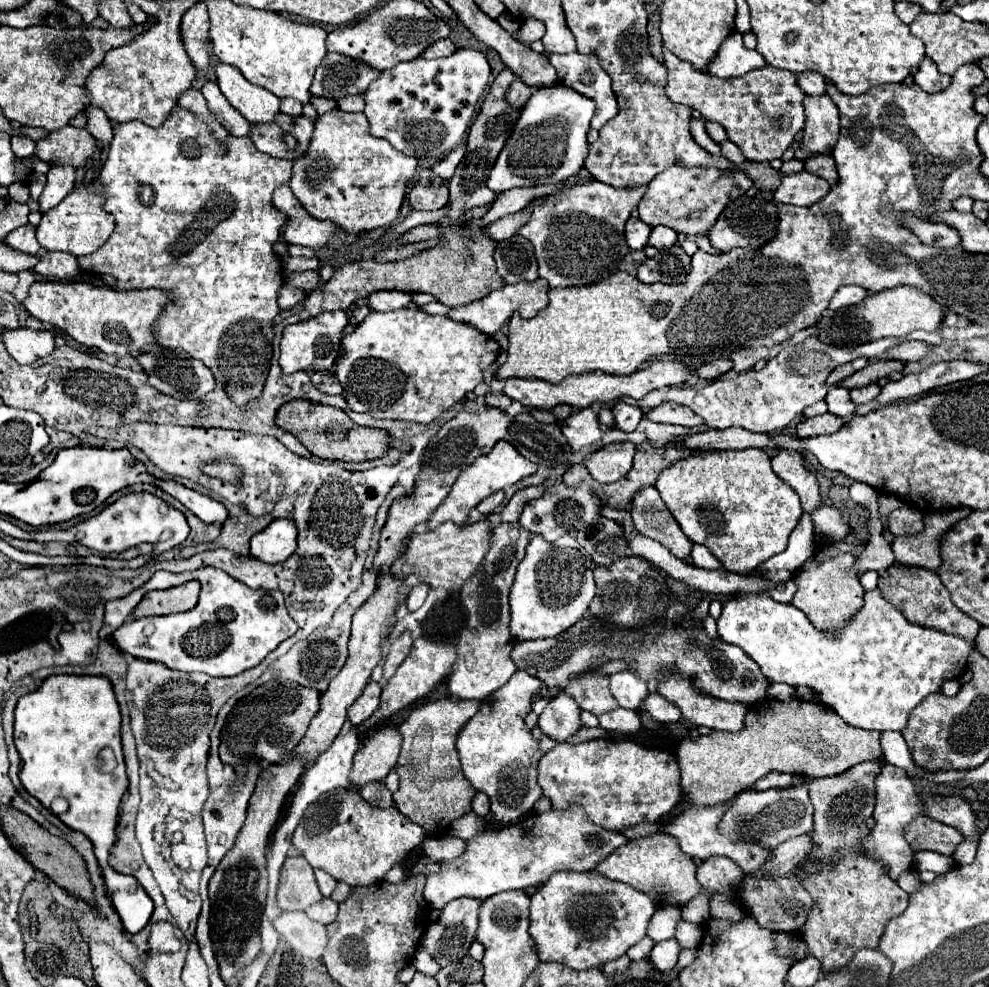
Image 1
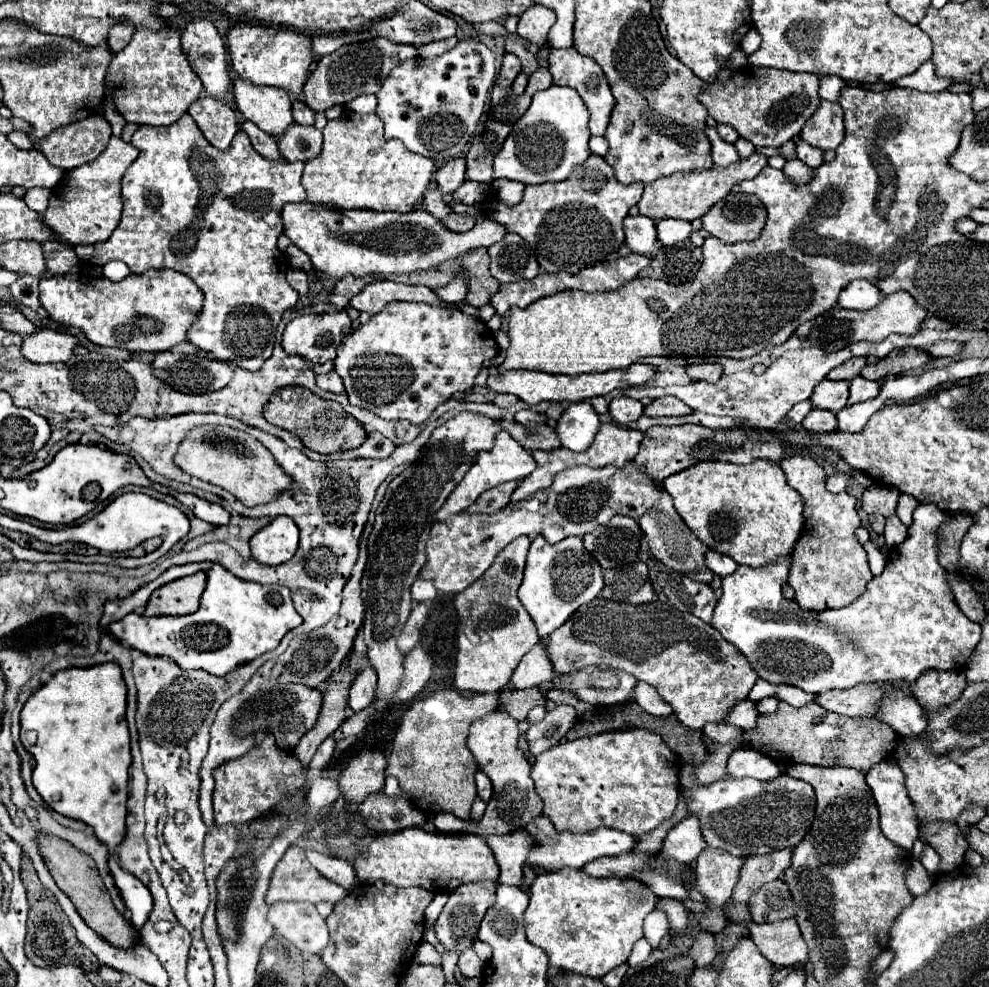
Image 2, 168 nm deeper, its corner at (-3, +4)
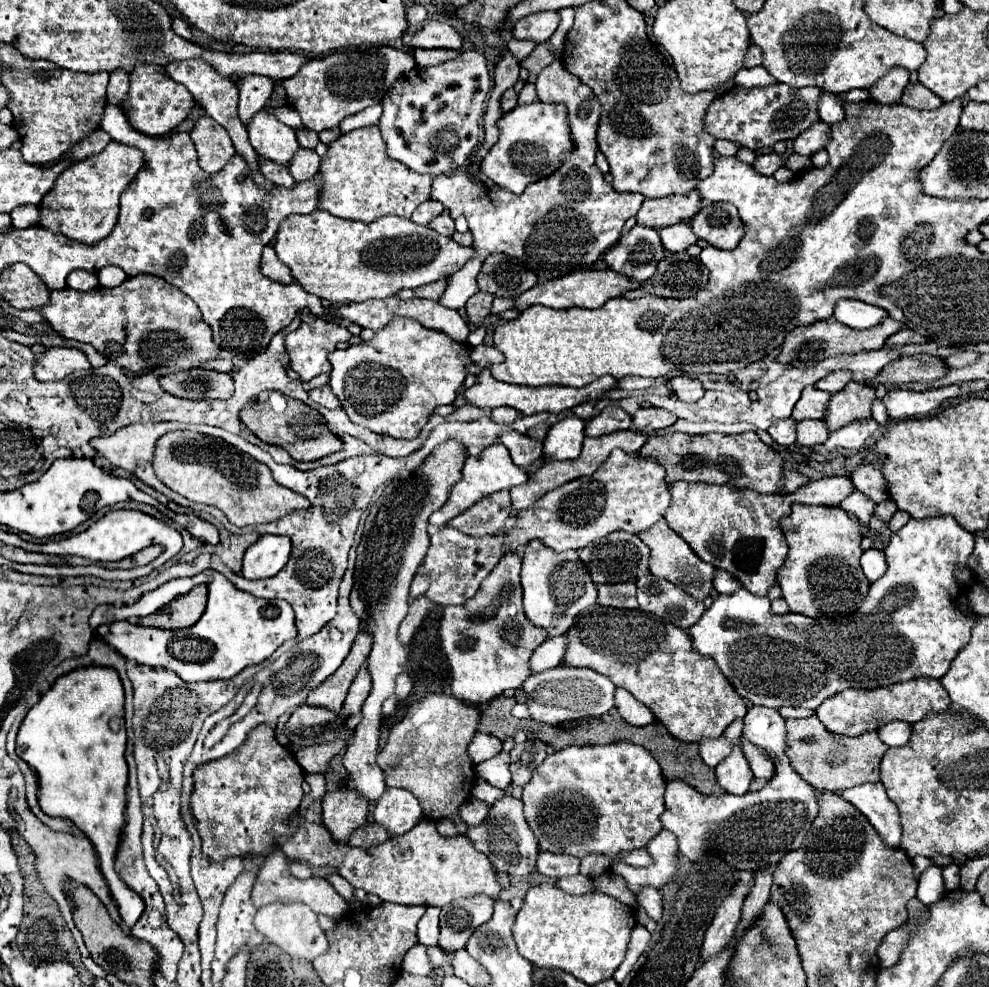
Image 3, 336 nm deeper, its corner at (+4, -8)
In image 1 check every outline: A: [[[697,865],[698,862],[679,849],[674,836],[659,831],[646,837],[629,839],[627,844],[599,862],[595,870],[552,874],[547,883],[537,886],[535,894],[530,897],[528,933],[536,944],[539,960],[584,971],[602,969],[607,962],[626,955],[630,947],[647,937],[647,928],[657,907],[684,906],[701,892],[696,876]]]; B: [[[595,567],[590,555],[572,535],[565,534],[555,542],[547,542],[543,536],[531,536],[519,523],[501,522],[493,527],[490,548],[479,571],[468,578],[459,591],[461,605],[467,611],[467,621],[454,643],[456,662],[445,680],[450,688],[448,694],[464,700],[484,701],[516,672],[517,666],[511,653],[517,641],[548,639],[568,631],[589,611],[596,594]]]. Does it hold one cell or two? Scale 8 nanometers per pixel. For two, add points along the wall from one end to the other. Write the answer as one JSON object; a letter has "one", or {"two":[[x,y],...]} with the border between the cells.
{"A":{"two":[[595,871],[614,880],[623,881],[639,891],[643,891],[657,906]]},"B":{"two":[[532,536],[516,567],[508,594],[508,630],[516,641]]}}

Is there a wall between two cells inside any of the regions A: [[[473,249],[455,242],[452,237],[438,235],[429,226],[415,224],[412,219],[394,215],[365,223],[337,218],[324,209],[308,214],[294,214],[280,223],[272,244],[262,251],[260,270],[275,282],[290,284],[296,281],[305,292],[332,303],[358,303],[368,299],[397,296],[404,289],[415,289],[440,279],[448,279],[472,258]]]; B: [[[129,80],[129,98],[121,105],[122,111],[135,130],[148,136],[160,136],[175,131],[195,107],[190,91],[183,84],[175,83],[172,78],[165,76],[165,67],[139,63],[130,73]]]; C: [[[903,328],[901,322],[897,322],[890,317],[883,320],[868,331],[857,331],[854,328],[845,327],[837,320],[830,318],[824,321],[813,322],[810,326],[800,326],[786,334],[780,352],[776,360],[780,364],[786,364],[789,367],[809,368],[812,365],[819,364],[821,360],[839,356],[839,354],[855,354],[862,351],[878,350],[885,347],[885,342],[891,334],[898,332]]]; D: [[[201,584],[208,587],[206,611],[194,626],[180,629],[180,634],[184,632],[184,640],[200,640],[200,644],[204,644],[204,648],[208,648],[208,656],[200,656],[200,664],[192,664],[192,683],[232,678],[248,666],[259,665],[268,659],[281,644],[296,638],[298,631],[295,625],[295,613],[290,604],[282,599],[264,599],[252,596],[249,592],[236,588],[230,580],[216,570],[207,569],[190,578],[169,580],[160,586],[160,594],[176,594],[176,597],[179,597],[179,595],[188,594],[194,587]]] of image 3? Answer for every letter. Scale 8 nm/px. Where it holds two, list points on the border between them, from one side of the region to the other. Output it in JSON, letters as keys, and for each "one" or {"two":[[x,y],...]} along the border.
{"A":{"two":[[272,244],[275,255],[287,267],[293,280]]},"B":"one","C":"one","D":"one"}

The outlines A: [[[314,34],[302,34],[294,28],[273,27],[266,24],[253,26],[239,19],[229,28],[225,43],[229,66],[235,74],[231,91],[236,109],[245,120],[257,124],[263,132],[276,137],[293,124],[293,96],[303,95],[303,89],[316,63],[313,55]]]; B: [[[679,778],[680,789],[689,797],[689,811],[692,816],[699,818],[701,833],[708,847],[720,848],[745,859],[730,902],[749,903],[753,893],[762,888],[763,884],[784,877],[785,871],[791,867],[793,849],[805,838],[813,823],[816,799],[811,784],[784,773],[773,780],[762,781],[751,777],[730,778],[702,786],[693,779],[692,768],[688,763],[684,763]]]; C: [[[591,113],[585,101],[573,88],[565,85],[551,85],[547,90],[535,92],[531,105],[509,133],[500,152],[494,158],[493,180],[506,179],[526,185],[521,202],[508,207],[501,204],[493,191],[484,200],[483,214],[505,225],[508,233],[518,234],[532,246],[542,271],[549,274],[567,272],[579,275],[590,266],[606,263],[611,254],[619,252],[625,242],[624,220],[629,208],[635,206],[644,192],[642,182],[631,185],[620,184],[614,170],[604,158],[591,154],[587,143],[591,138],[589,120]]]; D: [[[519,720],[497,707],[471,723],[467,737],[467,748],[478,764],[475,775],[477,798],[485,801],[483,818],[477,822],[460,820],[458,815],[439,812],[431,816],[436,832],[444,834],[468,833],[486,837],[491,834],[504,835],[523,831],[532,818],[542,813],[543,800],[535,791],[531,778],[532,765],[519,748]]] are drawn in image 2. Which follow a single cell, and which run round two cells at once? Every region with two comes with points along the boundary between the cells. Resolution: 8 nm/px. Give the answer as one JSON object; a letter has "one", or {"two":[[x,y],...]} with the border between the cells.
{"A":{"two":[[235,76],[246,77],[259,85],[281,87],[292,96]]},"B":{"two":[[792,849],[790,847],[782,847],[766,853],[750,855],[745,859]]},"C":{"two":[[591,154],[580,166],[561,181],[526,185]]},"D":{"two":[[478,771],[482,771],[491,782],[491,795],[485,802]]}}

